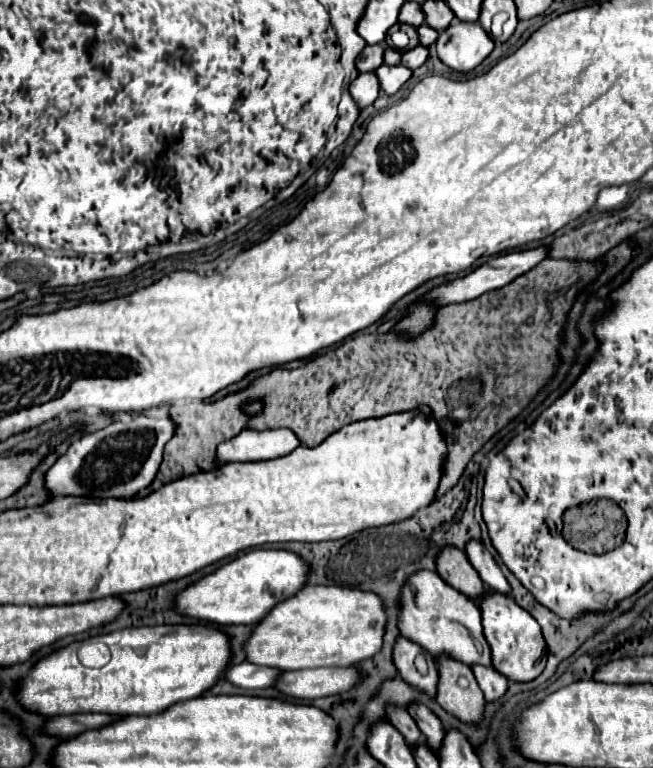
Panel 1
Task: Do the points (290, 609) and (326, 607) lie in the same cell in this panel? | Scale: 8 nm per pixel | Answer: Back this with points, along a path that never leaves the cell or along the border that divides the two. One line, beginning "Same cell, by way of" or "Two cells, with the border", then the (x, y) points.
Same cell, by way of (308, 608)

